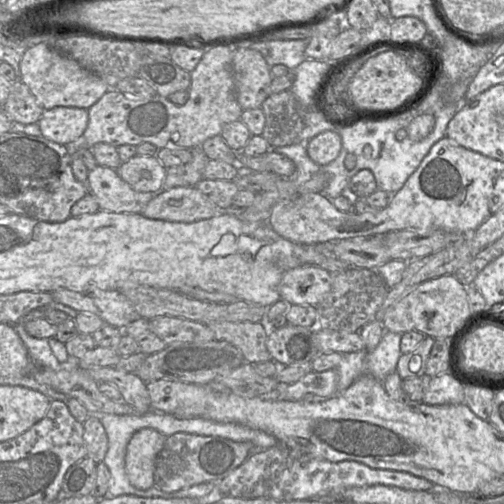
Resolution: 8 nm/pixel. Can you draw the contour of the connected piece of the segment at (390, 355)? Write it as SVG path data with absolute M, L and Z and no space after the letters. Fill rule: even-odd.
M385 331L379 344L376 348L367 352L365 350L343 354L342 360L338 365L338 383L337 392L346 390L351 386L360 376L364 374L371 375L378 381L382 382L388 375L396 371L397 362L402 355L400 351L401 334L390 331Z

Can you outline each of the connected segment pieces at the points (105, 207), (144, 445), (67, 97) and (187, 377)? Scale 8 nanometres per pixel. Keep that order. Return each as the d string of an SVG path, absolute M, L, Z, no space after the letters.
M97 165L88 172L88 192L93 194L100 210L115 213L141 213L154 197L152 192L138 192L133 190L118 175L117 170Z
M150 428L133 434L125 454L125 472L133 487L140 490L153 487L155 460L165 439L164 435Z
M44 41L22 53L20 80L44 110L59 106L89 109L110 89L99 76L53 48L52 41Z
M211 340L208 342L175 342L163 350L145 356L143 362L134 371L145 383L157 380L169 380L195 385L210 385L218 376L229 373L243 364L241 351L229 342Z

